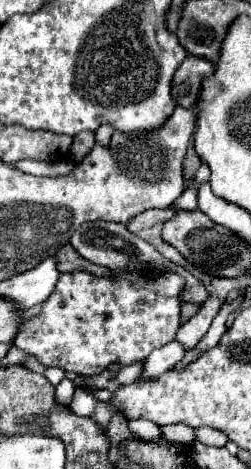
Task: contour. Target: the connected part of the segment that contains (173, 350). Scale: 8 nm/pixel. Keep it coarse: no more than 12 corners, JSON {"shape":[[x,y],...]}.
{"shape":[[176,340],[150,352],[140,380],[174,370],[184,348]]}

